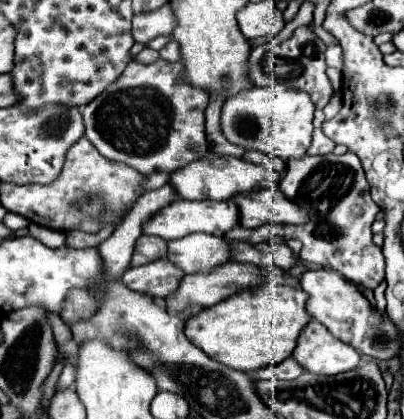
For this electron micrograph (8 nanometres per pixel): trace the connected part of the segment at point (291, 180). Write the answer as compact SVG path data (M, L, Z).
M346 152L342 156L324 154L288 160L286 174L282 174L280 180L280 190L310 214L310 222L302 226L286 224L272 228L274 236L302 242L300 258L304 262L330 268L368 290L374 290L384 280L382 248L372 242L372 224L380 206L370 198L370 186L356 154Z

